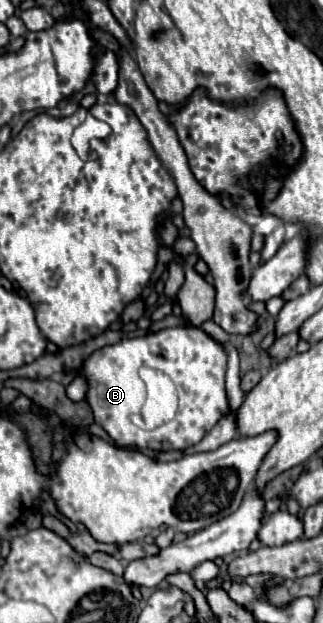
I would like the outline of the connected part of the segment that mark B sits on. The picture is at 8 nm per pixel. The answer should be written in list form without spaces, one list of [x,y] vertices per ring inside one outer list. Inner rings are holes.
[[[168,327],[158,333],[122,339],[114,345],[106,345],[96,349],[82,365],[82,377],[88,383],[86,401],[92,407],[94,421],[104,427],[104,431],[120,445],[120,447],[138,447],[138,449],[154,449],[154,451],[174,451],[188,449],[196,445],[216,423],[220,417],[228,415],[230,405],[224,389],[226,375],[226,349],[206,335],[200,327]],[[140,367],[152,367],[166,373],[178,391],[180,405],[176,419],[152,429],[144,431],[132,425],[132,411],[142,407],[142,379],[138,377]]]

